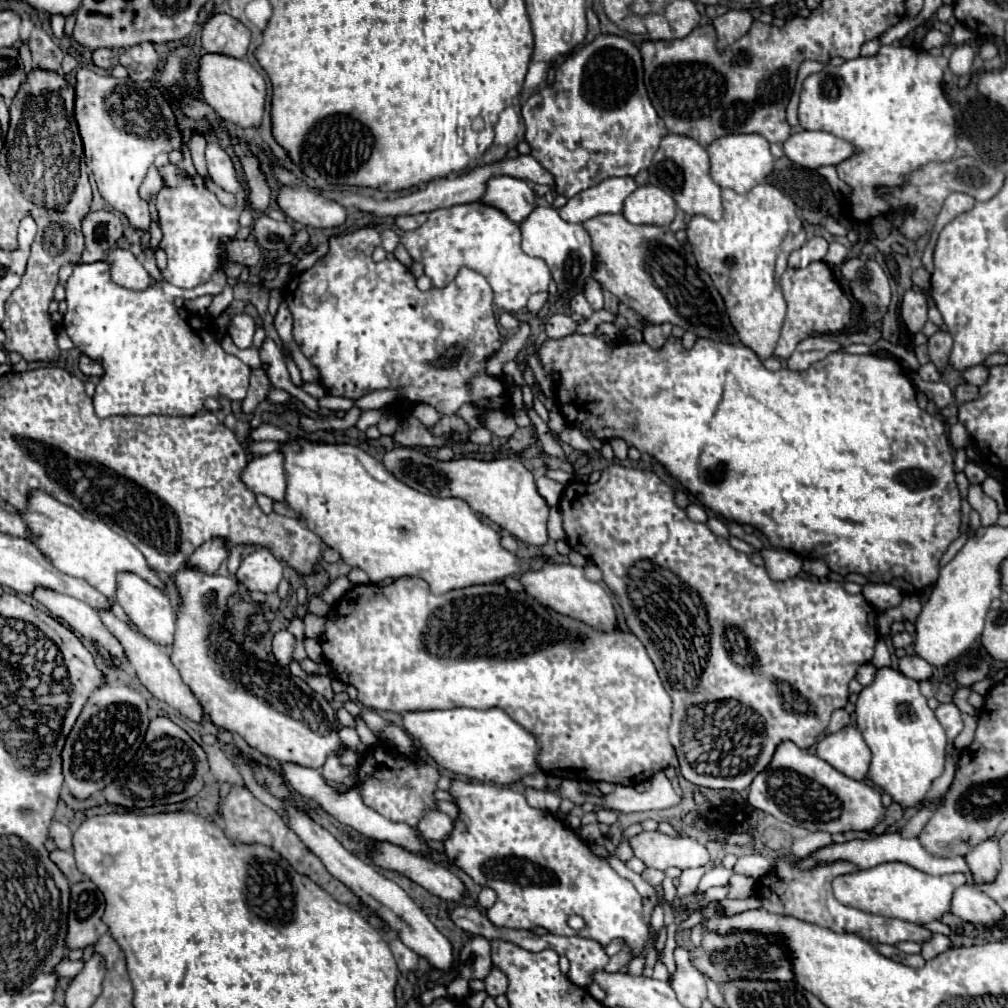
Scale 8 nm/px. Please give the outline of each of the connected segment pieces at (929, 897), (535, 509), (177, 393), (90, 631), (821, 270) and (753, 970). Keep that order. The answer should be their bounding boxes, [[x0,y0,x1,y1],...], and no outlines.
[[833,862,967,924],[383,446,549,546],[63,262,251,418],[31,588,125,660],[775,262,851,358],[691,932,793,984]]

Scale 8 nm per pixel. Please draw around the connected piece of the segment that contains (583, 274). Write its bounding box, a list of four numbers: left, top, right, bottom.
[519,206,593,298]

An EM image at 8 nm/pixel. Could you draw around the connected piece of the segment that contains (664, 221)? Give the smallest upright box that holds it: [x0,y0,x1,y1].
[623,186,675,226]

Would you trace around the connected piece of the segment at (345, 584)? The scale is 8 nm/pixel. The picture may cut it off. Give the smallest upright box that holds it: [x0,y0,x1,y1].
[323,576,351,604]

